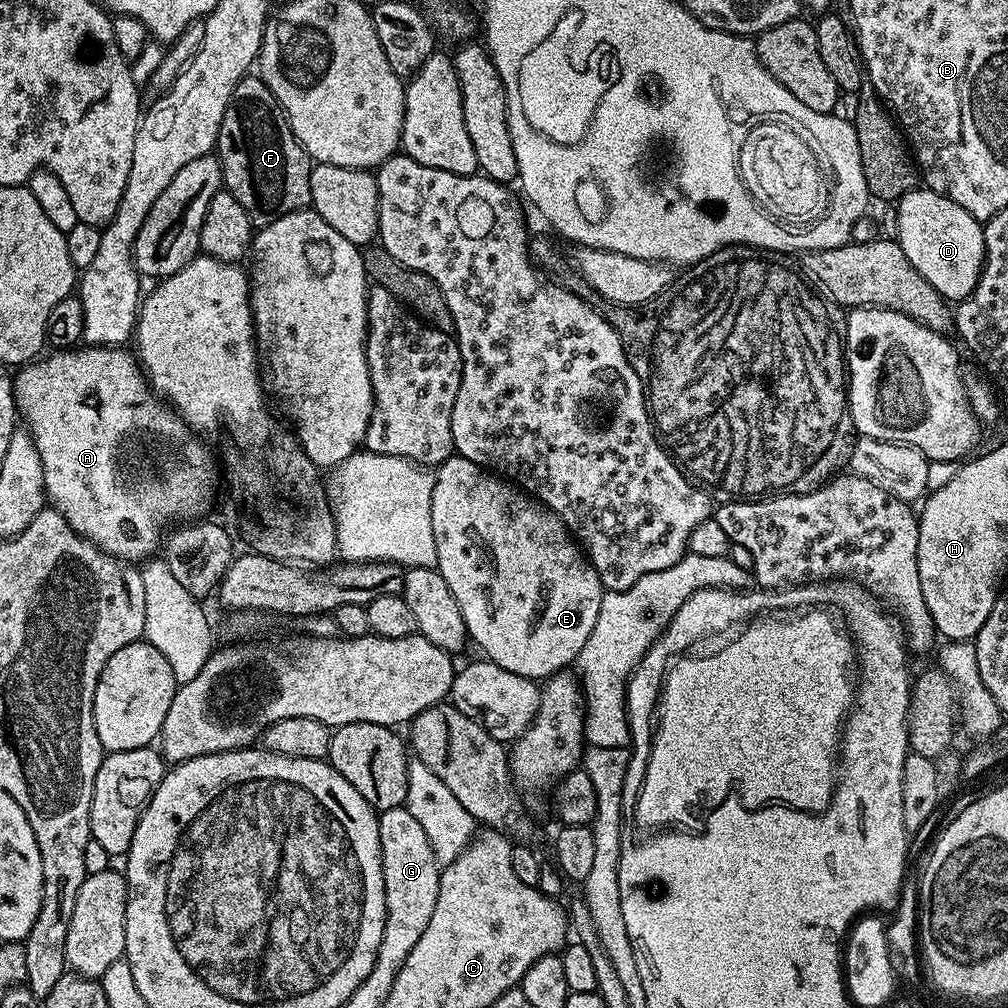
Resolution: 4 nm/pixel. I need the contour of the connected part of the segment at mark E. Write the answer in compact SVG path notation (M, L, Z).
M453 454L435 469L434 475L436 481L430 502L430 522L434 526L434 546L438 550L435 569L442 574L446 586L450 586L450 594L454 594L454 602L458 602L458 610L462 610L469 641L473 645L476 643L484 651L481 653L487 659L514 674L525 676L528 680L540 682L554 675L555 672L565 671L575 661L582 646L586 646L586 638L590 638L590 630L594 630L594 622L598 622L598 606L602 606L602 598L606 591L604 583L598 578L594 566L584 555L572 533L539 500L513 486L509 481L480 468L464 456Z

